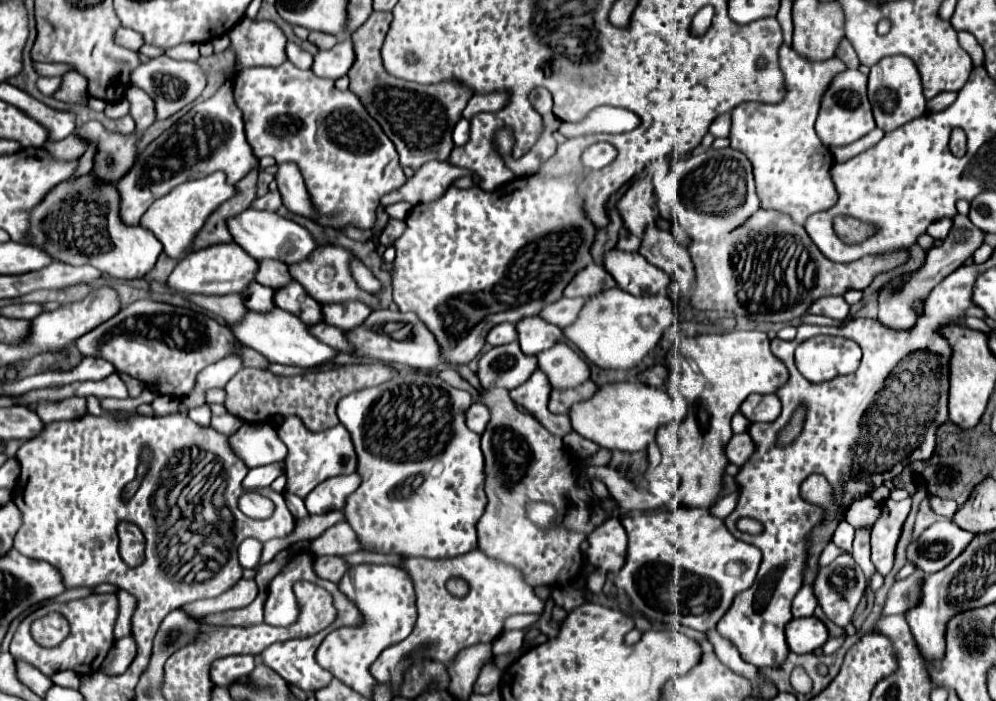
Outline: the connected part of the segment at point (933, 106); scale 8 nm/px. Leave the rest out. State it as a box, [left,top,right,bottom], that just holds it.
[928,93,956,111]

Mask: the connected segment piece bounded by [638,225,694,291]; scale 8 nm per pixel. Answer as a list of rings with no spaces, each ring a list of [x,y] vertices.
[[[648,225],[642,233],[638,253],[646,257],[646,261],[650,261],[652,265],[664,269],[668,275],[678,273],[678,283],[682,291],[688,291],[690,285],[694,285],[694,265],[690,261],[690,255],[678,247],[670,231]]]

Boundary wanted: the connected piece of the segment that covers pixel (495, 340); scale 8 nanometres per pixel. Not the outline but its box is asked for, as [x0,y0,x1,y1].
[486,323,516,347]

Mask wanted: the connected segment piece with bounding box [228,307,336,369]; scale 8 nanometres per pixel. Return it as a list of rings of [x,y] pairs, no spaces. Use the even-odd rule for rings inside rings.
[[[272,309],[266,313],[258,313],[258,311],[246,311],[242,321],[238,321],[236,325],[228,325],[232,335],[246,347],[258,351],[260,355],[264,355],[270,363],[280,363],[280,365],[298,365],[298,367],[316,367],[322,365],[324,361],[330,361],[336,357],[336,351],[330,349],[328,345],[324,345],[322,341],[318,341],[316,337],[312,337],[308,333],[308,327],[294,317],[292,313],[286,313],[284,309]]]

